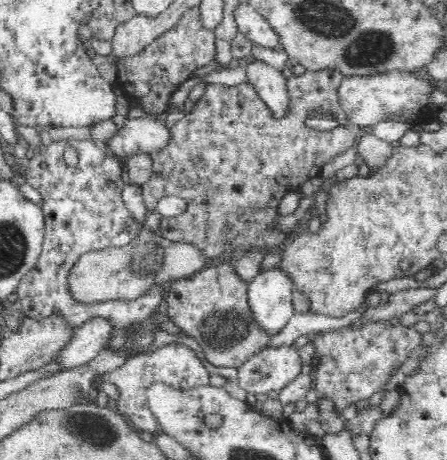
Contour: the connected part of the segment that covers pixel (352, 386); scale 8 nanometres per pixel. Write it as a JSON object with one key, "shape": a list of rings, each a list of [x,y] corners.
{"shape":[[[389,322],[367,323],[361,330],[331,330],[314,335],[311,341],[316,348],[315,388],[318,394],[330,394],[337,408],[343,410],[350,404],[364,406],[377,392],[385,391],[393,374],[410,356],[413,348],[419,347],[422,336],[413,327],[396,327]]]}

